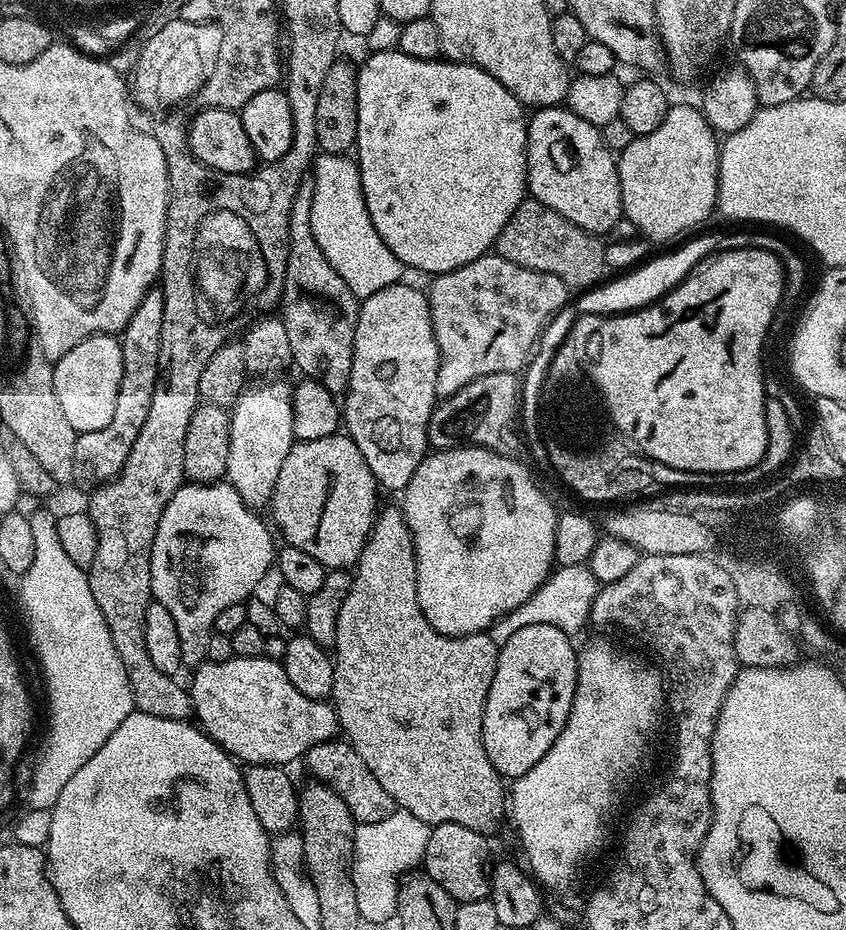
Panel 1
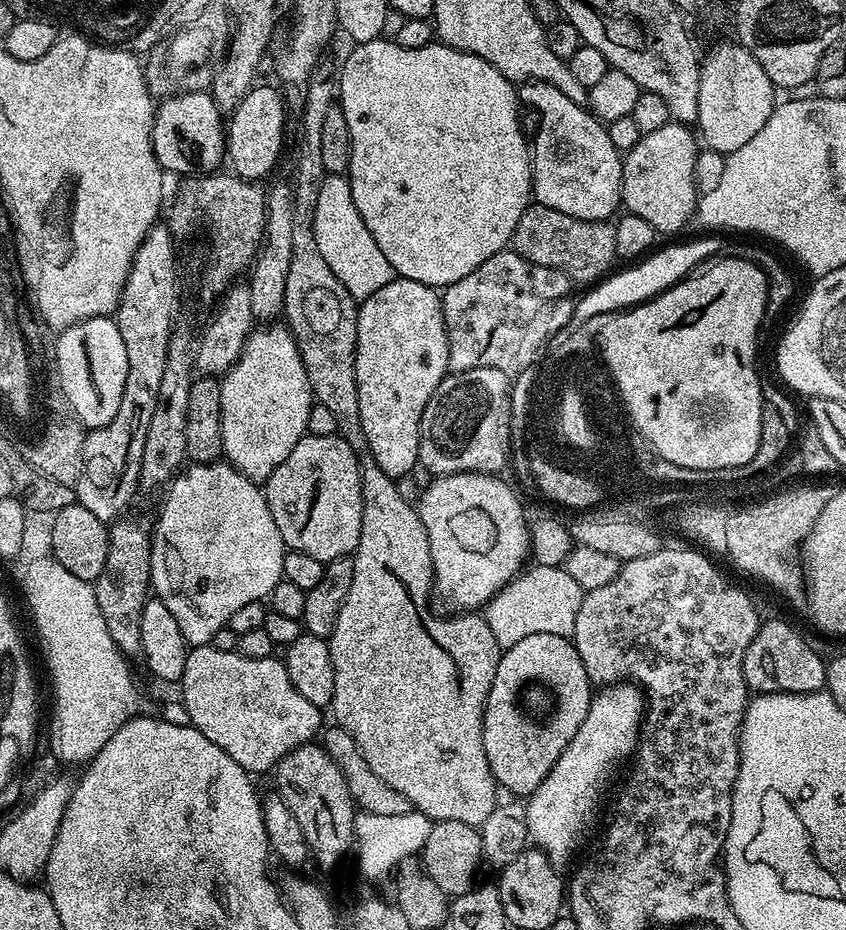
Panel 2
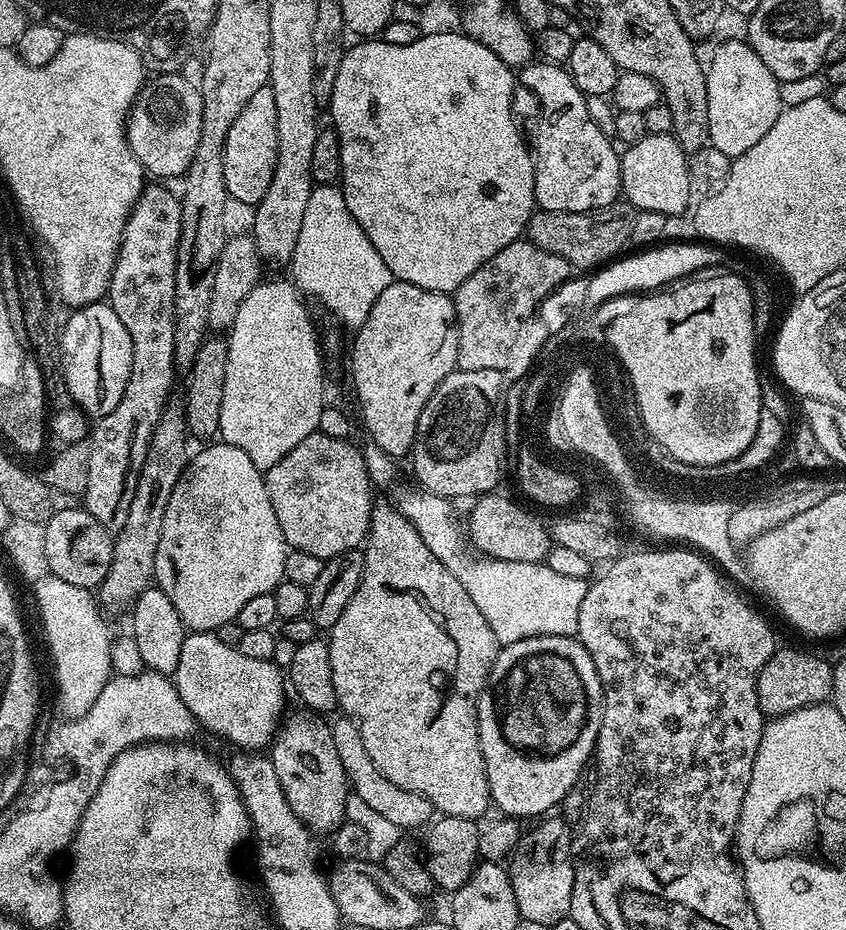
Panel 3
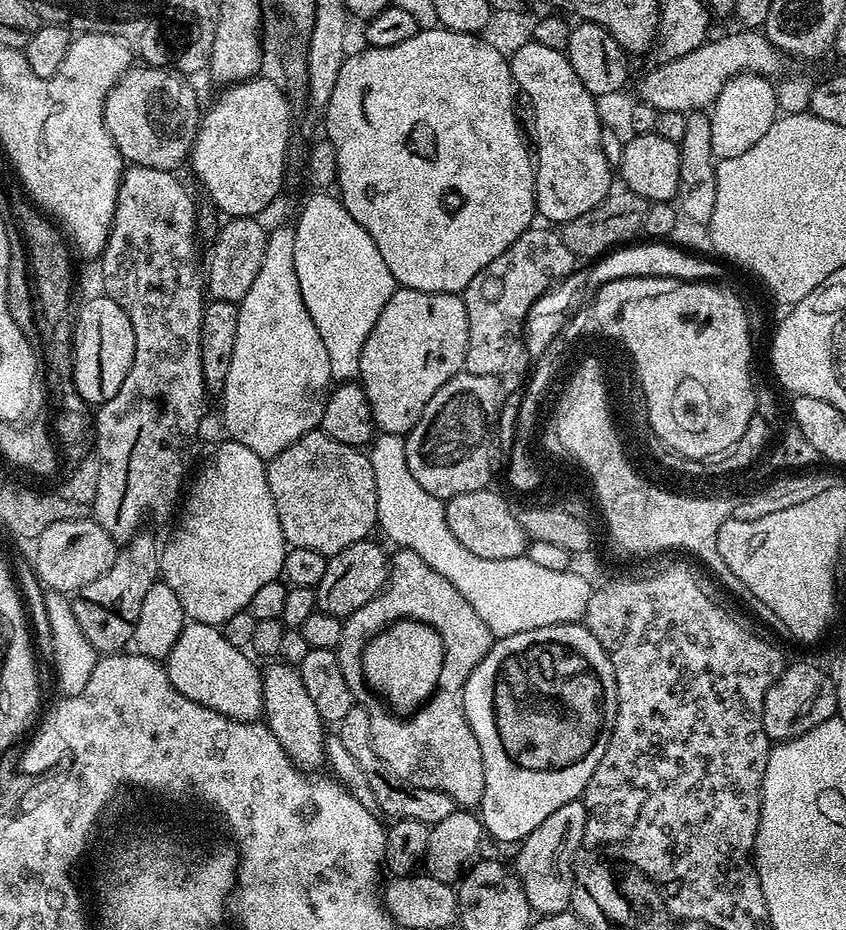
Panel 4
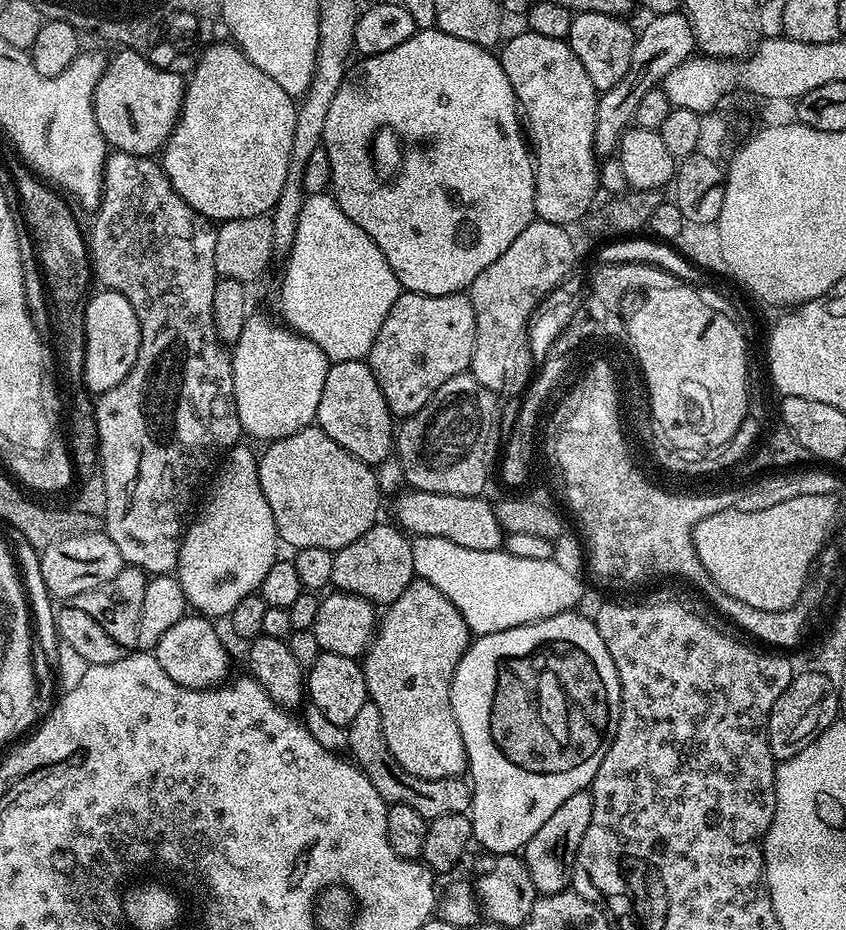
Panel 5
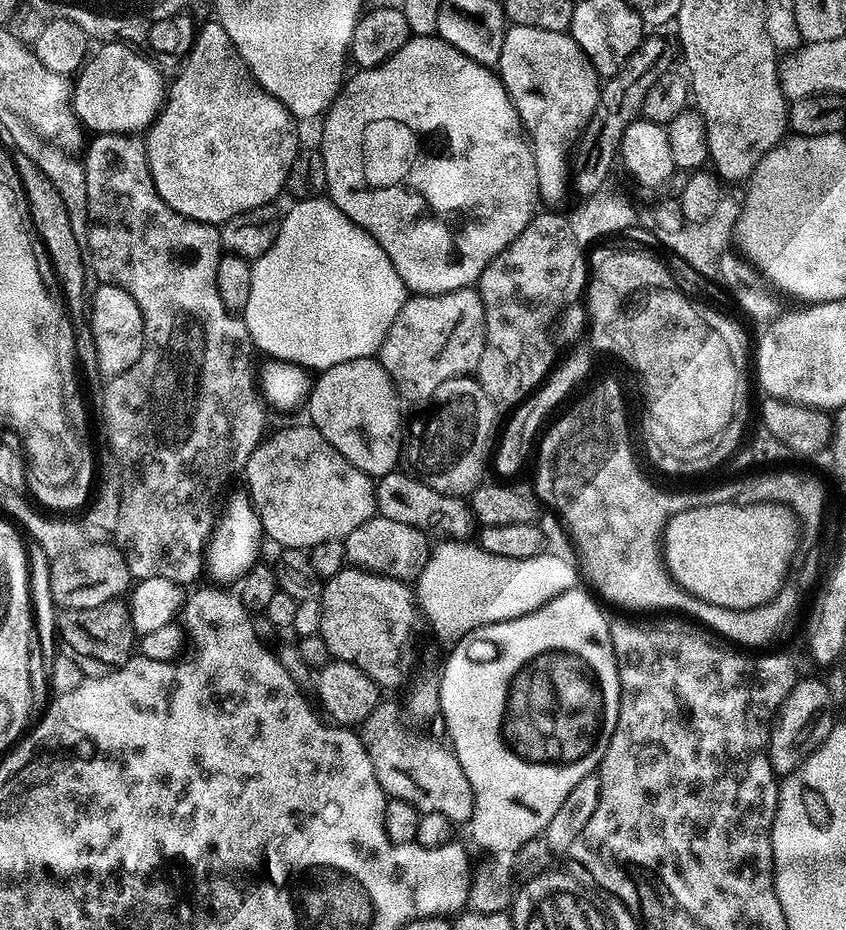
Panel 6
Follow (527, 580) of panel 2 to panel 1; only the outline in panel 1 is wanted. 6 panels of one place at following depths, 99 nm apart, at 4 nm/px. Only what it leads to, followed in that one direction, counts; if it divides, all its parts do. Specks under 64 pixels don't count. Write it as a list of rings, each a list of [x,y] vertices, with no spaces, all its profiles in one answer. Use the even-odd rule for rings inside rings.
[[[561,564],[536,593],[530,598],[526,598],[526,602],[522,602],[522,606],[510,610],[502,619],[493,622],[490,629],[492,640],[497,646],[502,645],[506,642],[506,638],[510,638],[510,634],[522,630],[522,626],[527,624],[558,626],[558,630],[576,634],[576,631],[584,623],[586,625],[589,623],[592,615],[592,603],[597,591],[596,579],[588,567],[582,564],[578,566]]]

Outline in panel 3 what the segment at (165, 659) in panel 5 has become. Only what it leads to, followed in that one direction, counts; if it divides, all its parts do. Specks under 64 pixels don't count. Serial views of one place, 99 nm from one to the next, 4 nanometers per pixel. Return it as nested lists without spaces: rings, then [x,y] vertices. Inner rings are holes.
[[[189,631],[185,635],[182,654],[178,658],[178,670],[172,681],[182,702],[203,729],[205,727],[208,731],[240,747],[237,749],[244,752],[258,752],[269,747],[286,716],[286,709],[284,710],[286,680],[281,669],[277,668],[272,660],[246,658],[246,654],[242,654],[239,648],[231,648],[221,642],[215,632]]]

